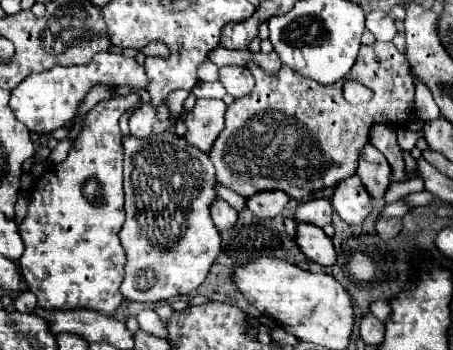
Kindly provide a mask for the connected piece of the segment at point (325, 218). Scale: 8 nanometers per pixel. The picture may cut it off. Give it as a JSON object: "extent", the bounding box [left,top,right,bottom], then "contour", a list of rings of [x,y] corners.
{"extent":[296,199,332,227],"contour":[[[310,199],[306,203],[300,203],[296,209],[296,221],[304,221],[304,223],[312,223],[316,227],[324,227],[332,221],[332,203],[330,199]]]}

